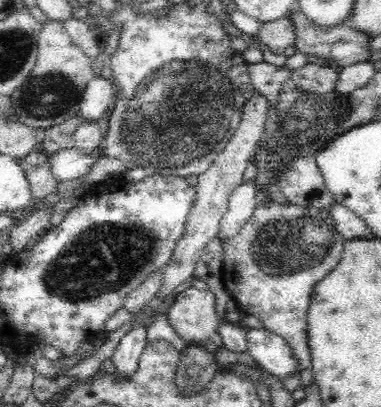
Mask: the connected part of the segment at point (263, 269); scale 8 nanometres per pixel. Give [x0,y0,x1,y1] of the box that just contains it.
[223,200,345,369]

